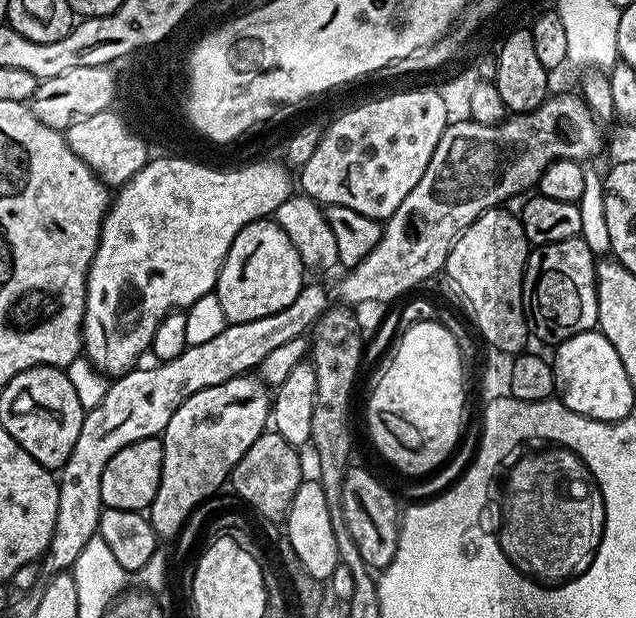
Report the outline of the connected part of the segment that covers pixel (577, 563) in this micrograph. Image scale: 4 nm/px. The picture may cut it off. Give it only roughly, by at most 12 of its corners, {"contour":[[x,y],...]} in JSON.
{"contour":[[572,448],[492,468],[481,529],[541,592],[593,566],[602,486]]}

